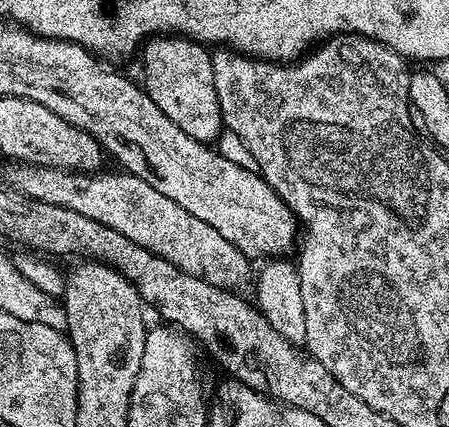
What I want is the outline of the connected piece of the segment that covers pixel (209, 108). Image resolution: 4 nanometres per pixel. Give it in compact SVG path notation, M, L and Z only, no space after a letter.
M161 34L149 39L143 45L144 80L142 87L148 97L178 126L186 130L190 138L211 145L219 141L224 128L222 110L218 104L218 90L214 88L214 70L212 52L196 40L187 40L185 36Z

